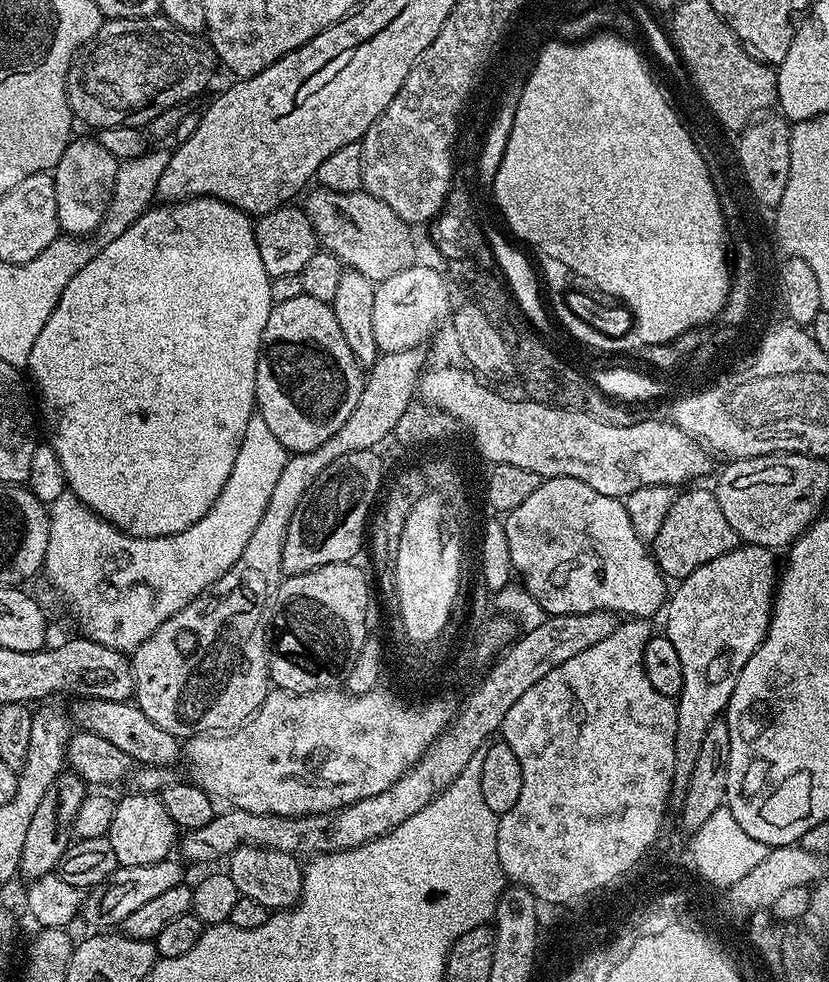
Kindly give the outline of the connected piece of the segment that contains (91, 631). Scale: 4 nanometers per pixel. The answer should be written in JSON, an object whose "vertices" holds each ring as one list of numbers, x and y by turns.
{"vertices":[[253,414,250,422,246,422,246,434,242,438,242,446,238,450,238,458,234,458,234,470,230,470,230,478,226,478,226,486,222,486,222,494,218,494,214,506,210,506,207,514,202,518,198,518,198,522,194,522,194,526,190,526,173,536,159,536,158,538,131,536,120,531,110,522,106,522,98,514,94,514,94,510,86,507,72,492,65,490,59,498,54,498,54,502,47,505,48,541,46,542,46,554,44,555,42,572,43,575,48,575,48,580,56,587,57,594,68,603,69,610,76,615,76,620,80,623,81,630,84,631,81,633,87,639,94,642,102,642,102,646,113,648,125,654,131,654,135,652,138,646,142,646,142,642,146,642,146,638,150,638,150,634,154,634,154,630,158,630,158,626,162,626,162,622,166,622,174,614,178,614,178,610,185,608,193,598,201,596,215,580,222,578,222,574,226,574,226,570,230,570,230,566,234,566,236,556,242,554,242,550,246,550,246,542,250,542,250,534,254,530,254,526,258,526,258,518,262,518,262,510,266,510,270,494,274,491,274,482,278,482,278,474,282,474,282,466,286,466,289,455,288,449,282,446,282,442,278,442,278,438,274,438,274,434,270,431,270,426,266,426,264,419,259,414]]}

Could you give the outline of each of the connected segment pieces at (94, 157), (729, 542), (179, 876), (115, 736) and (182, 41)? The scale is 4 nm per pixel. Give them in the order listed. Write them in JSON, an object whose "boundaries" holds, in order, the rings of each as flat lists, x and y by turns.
{"boundaries":[[[79,136,69,140,52,172,60,230,72,238,87,237,99,228,108,213,112,196,116,193,116,179,120,169,120,161,114,154,110,154,110,150,106,150,106,146,100,144,99,139]],[[692,486,681,491,676,501,670,506,666,518,662,518,662,530,650,542,650,552,656,565,665,577,679,582,684,580,698,566,706,566,706,562,714,562,723,552,734,550,741,543,741,538,726,522,726,514,722,514,722,506,718,506,718,498,715,491]],[[169,858,146,866,117,867,107,880,85,895,82,920,93,924,93,929,96,930,112,930,123,925,124,920,130,918,130,914,134,914,134,910,141,908,144,903,151,902,173,886,185,883,183,866,185,867,179,859]],[[80,698,70,708,70,716,77,729,98,734,98,738,106,738,106,742,118,746,128,757,140,766,168,768,182,756,182,744,177,737,166,734,162,726,154,726,146,714,142,714,135,702,110,702,109,700,89,700]],[[163,15,142,16,134,20,105,19,98,34,83,44,72,57,72,65,66,78,66,98,73,117,93,130,130,126,147,126,162,110,170,106,188,104,212,80,214,53,207,41,176,28]]]}

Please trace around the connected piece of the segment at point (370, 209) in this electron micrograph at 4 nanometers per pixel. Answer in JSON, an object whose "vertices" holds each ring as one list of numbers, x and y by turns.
{"vertices":[[317,187,315,191,309,191,303,197,304,213,314,226,317,241,327,251,333,252,342,265,351,271,360,272,368,280,379,282,417,263,416,240,412,237,413,225,398,218,398,214,394,214,386,202,363,190,328,192]]}

